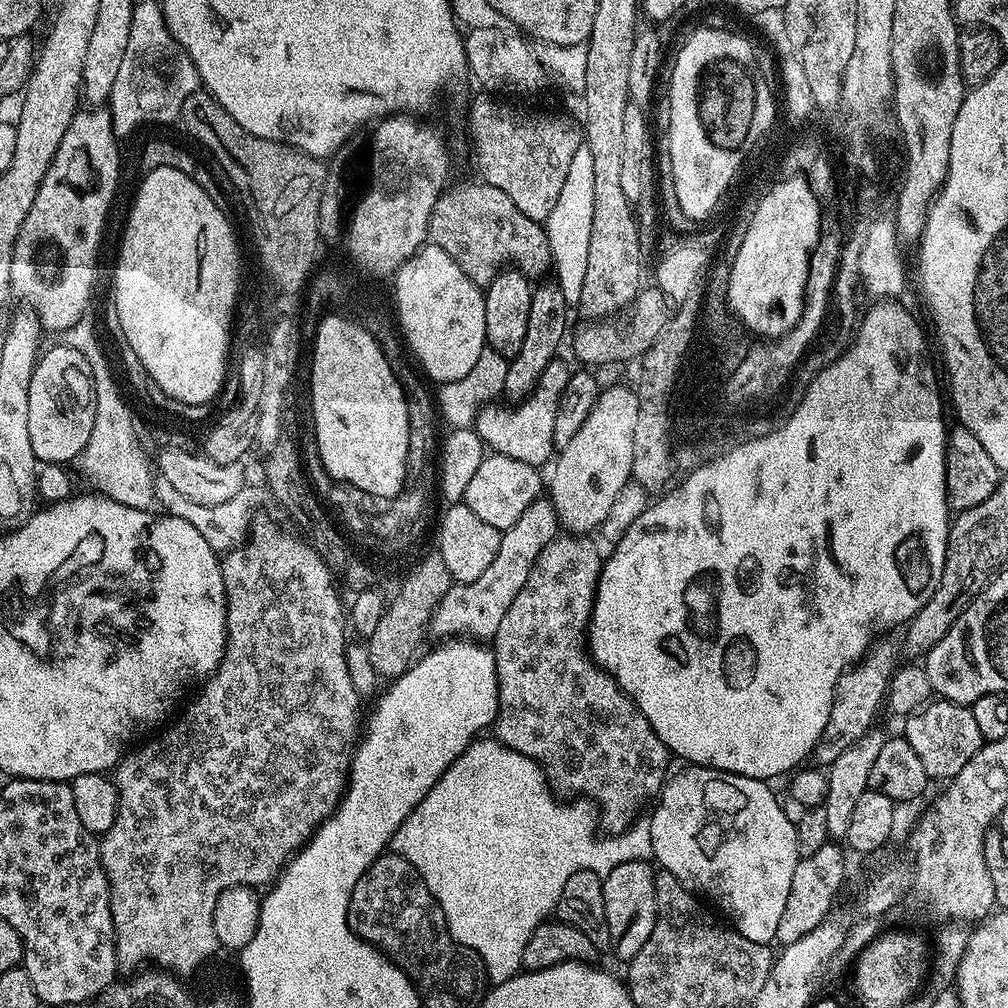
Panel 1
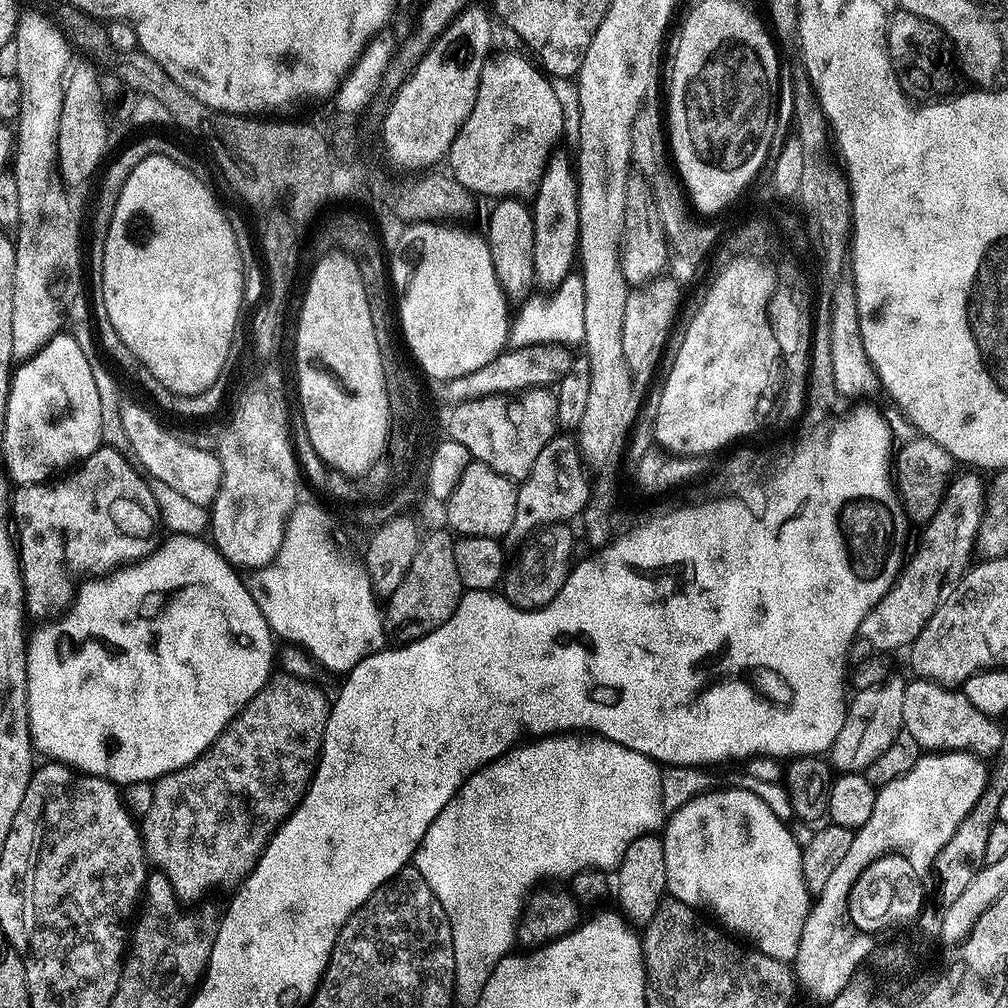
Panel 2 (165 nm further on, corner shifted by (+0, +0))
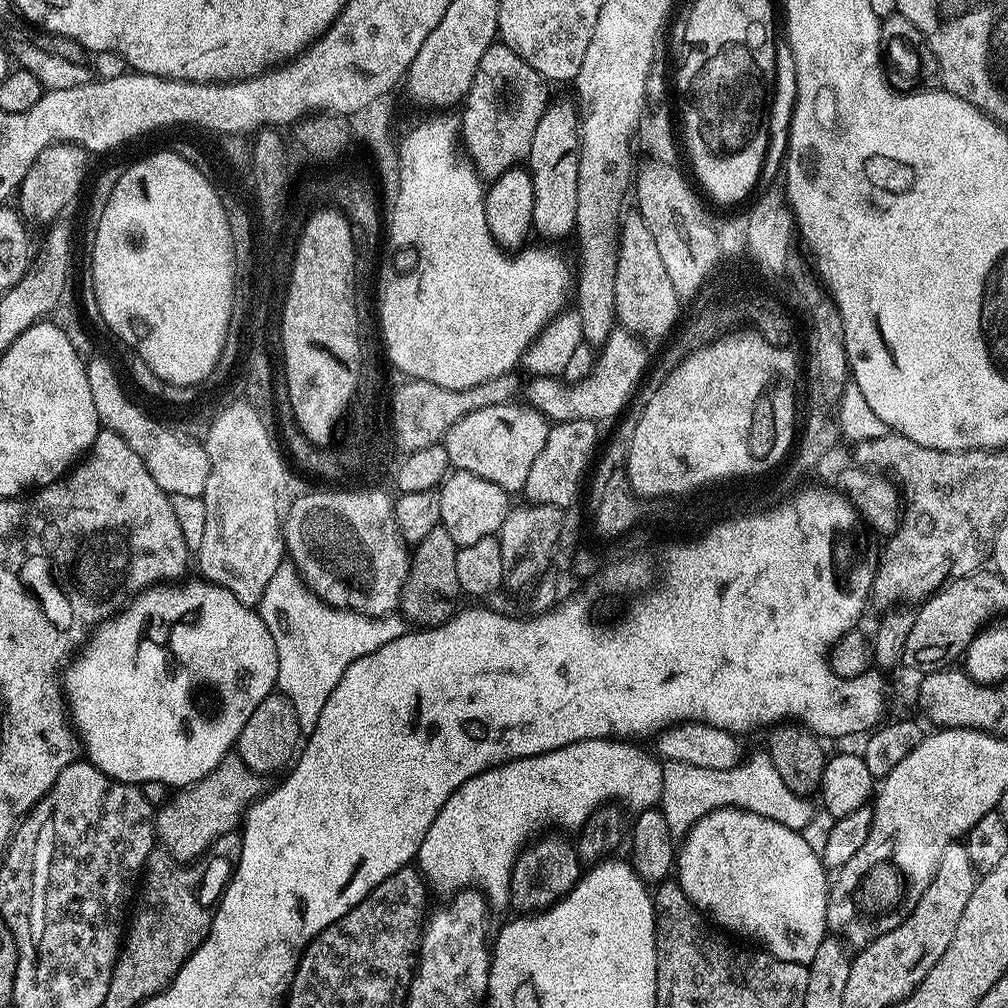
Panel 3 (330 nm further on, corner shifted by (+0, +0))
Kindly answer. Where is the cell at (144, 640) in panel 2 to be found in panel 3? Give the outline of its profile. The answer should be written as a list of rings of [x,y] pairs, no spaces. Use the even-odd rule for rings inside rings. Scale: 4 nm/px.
[[[196,578],[193,584],[188,584],[180,590],[172,588],[175,587],[156,586],[149,589],[119,613],[118,618],[102,624],[91,639],[89,643],[91,646],[85,652],[84,660],[77,659],[67,669],[62,684],[70,707],[70,718],[82,739],[83,751],[95,768],[114,777],[115,780],[122,781],[123,784],[142,786],[146,782],[162,782],[165,786],[183,790],[190,784],[205,780],[224,761],[225,756],[235,749],[242,728],[249,721],[258,704],[274,692],[278,678],[278,649],[274,647],[274,638],[270,638],[270,630],[266,630],[266,622],[262,622],[259,611],[255,607],[240,603],[234,593],[229,592],[228,589],[207,583],[200,578]],[[203,684],[209,684],[216,691],[216,696],[220,699],[220,716],[203,716],[196,709],[196,700],[192,695],[195,694],[196,688],[202,687]]]

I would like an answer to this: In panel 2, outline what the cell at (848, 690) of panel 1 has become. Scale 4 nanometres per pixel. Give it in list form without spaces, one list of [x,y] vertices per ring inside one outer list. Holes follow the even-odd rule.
[[[975,471],[965,472],[968,472],[965,476],[957,475],[953,479],[940,509],[932,520],[923,525],[924,533],[920,536],[920,545],[913,556],[911,553],[907,557],[895,586],[872,607],[866,618],[862,618],[859,639],[864,639],[868,644],[912,645],[926,622],[930,622],[942,602],[950,598],[950,594],[968,571],[968,559],[973,559],[978,526],[984,513],[986,484],[976,477],[979,475]]]

